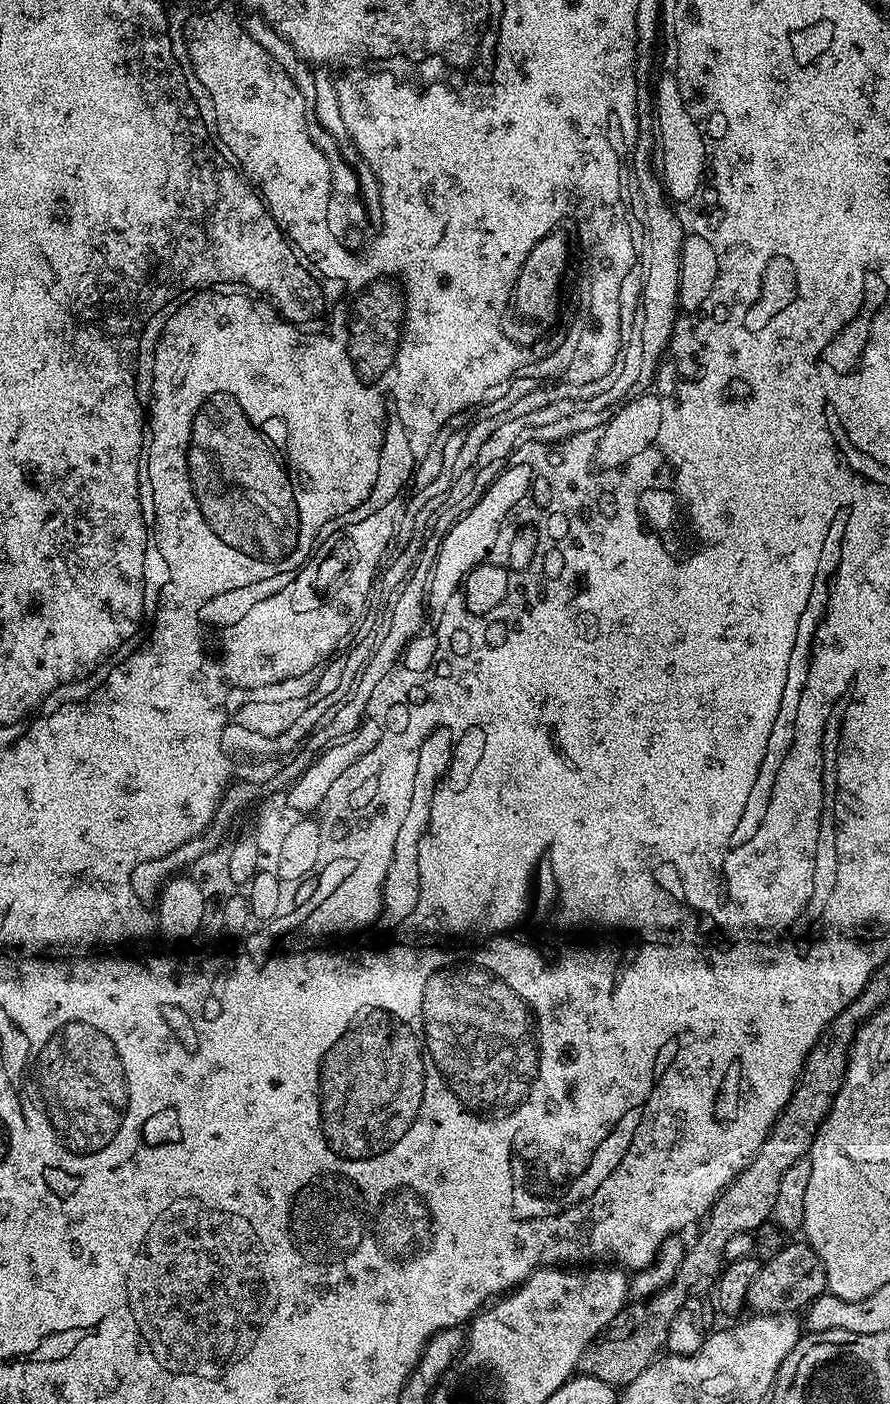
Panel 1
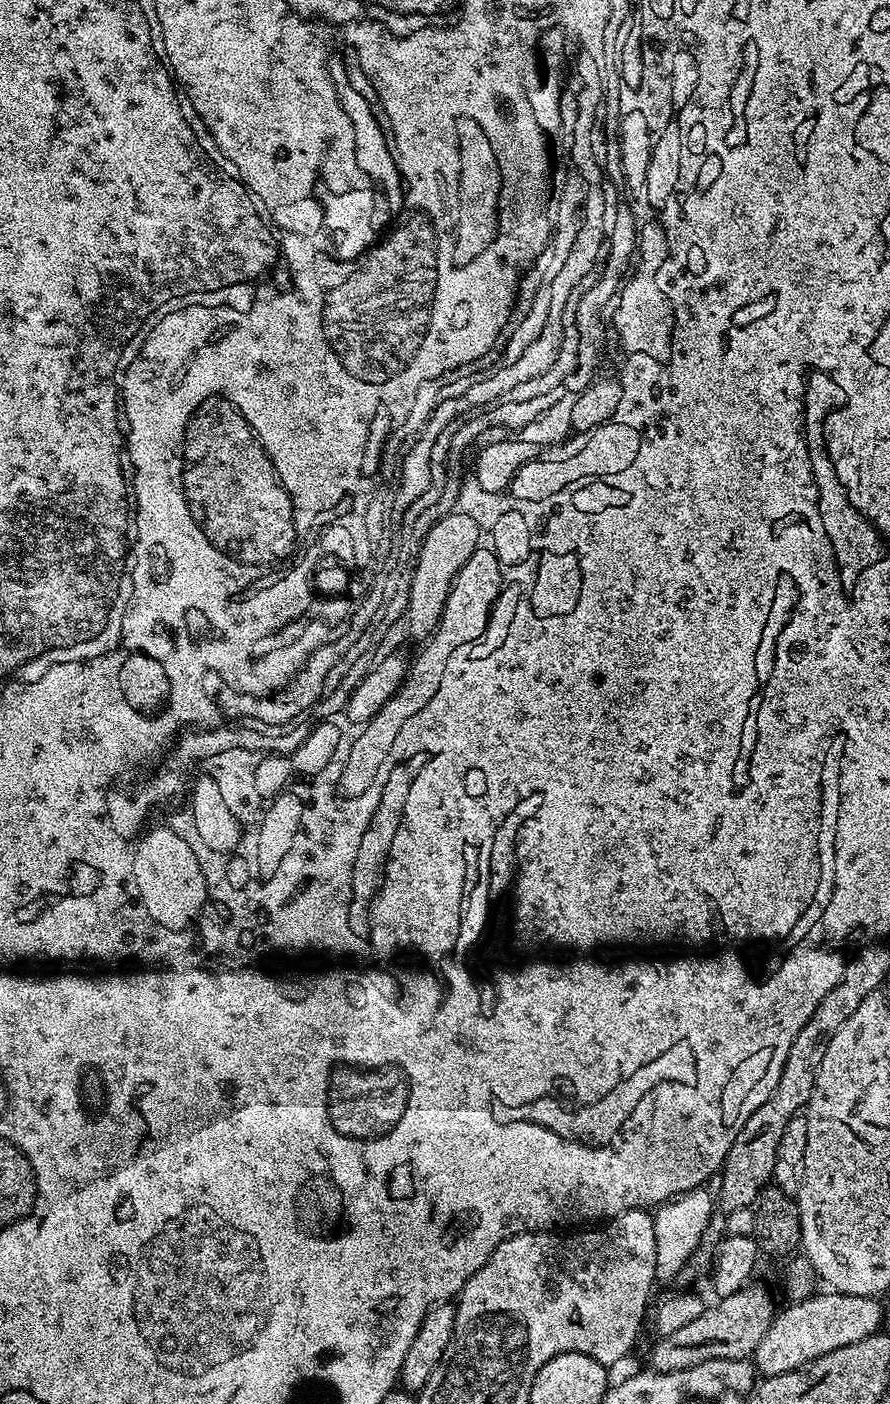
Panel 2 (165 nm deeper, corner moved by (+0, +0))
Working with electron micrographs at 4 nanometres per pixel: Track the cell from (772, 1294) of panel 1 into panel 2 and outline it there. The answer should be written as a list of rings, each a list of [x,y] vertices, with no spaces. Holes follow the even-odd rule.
[[[757,1282],[729,1296],[721,1296],[716,1305],[705,1307],[694,1322],[674,1330],[674,1334],[660,1336],[652,1348],[651,1371],[677,1372],[683,1368],[698,1366],[707,1360],[747,1360],[755,1353],[758,1342],[766,1338],[772,1319],[776,1317],[777,1305],[772,1305],[772,1296]]]

